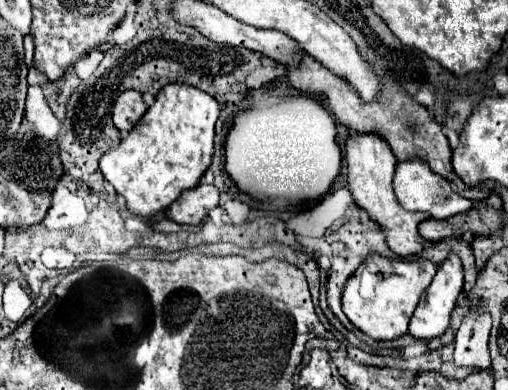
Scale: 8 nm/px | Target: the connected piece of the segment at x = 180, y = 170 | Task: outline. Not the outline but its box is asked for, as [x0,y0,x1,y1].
[101,84,219,218]

